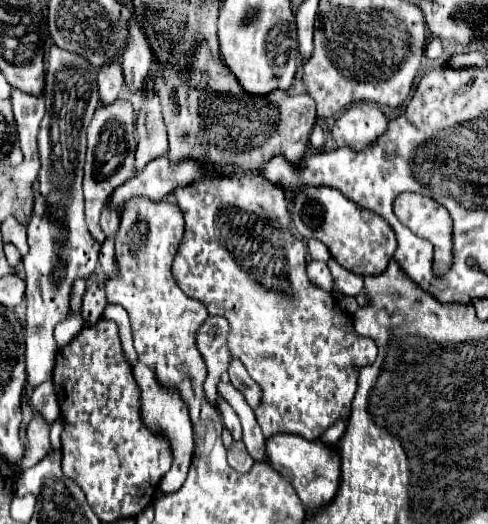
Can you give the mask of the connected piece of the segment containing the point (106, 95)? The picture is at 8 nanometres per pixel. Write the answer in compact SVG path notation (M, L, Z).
M114 60L106 64L102 70L98 70L98 90L100 90L100 104L108 106L116 102L120 90L122 90L122 68L120 60Z

